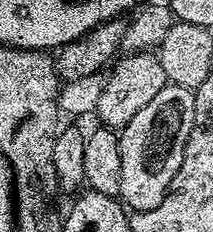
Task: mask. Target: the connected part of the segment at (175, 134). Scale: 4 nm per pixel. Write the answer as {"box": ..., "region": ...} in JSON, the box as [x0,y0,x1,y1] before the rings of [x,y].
{"box":[119,82,195,211],"region":[[[169,82],[159,88],[159,93],[140,112],[131,116],[129,123],[120,127],[123,172],[119,198],[130,211],[150,210],[163,204],[163,196],[167,196],[179,164],[183,164],[183,148],[187,148],[191,124],[195,124],[193,91]]]}

